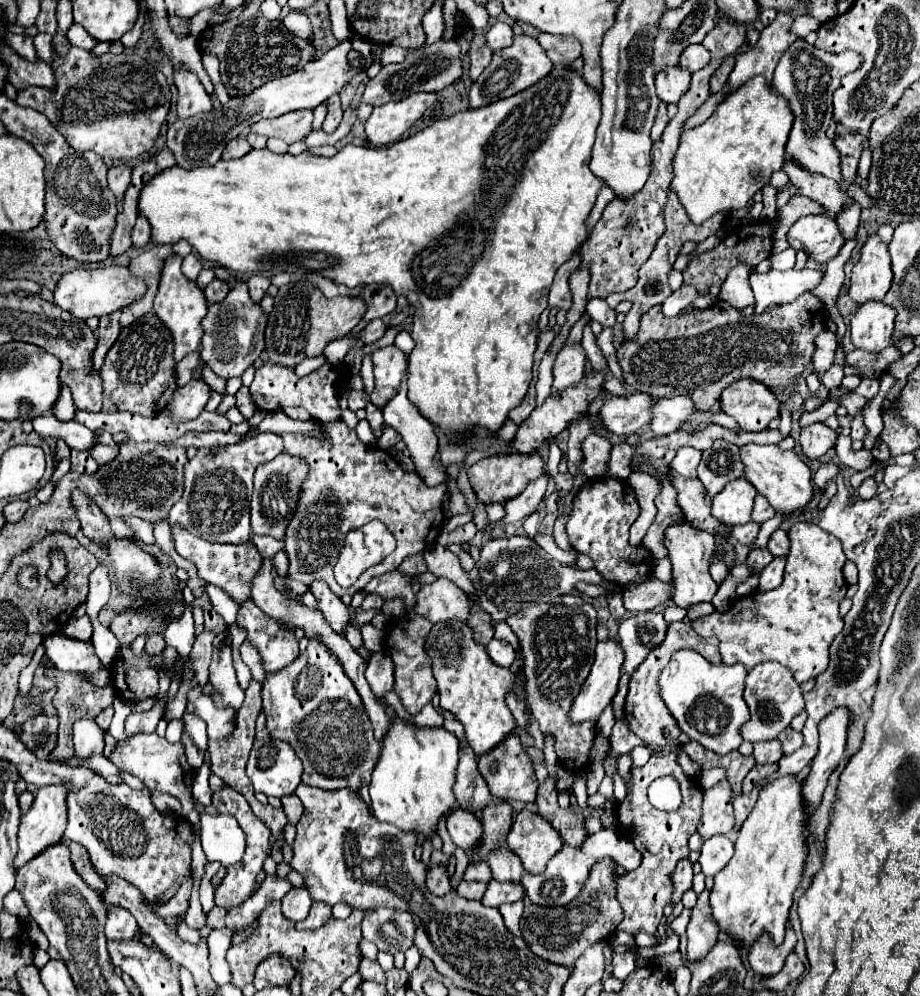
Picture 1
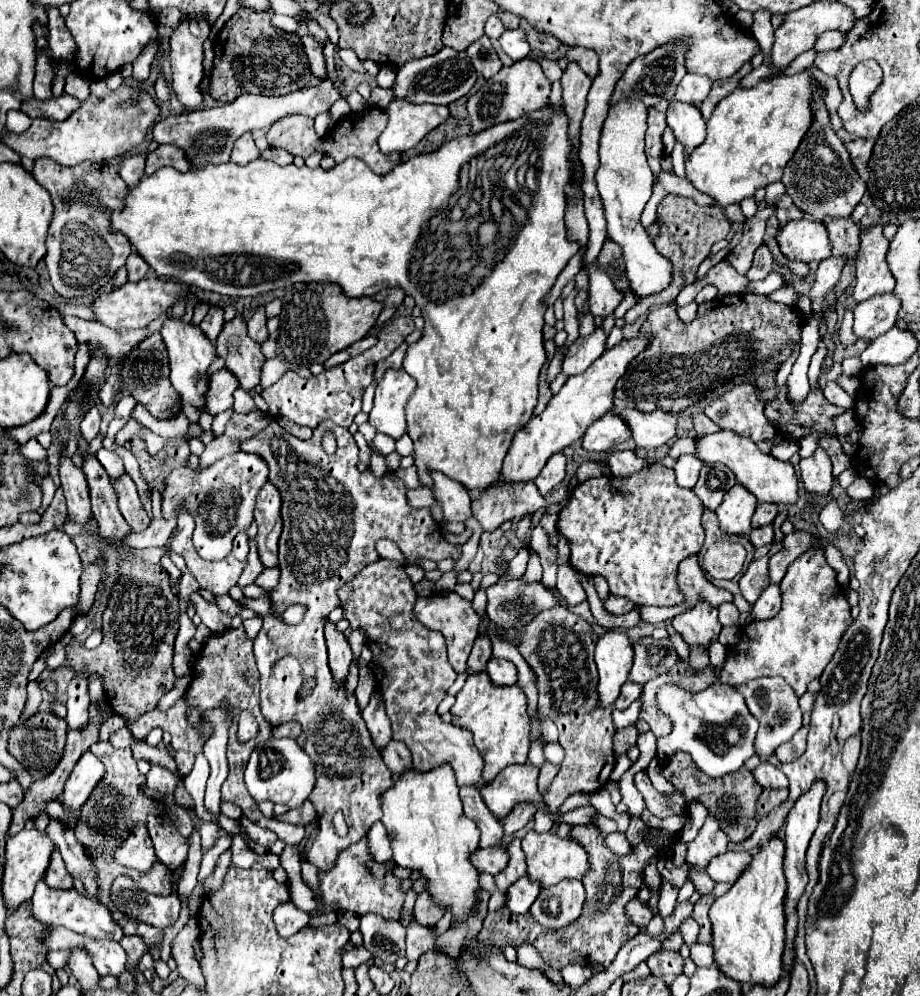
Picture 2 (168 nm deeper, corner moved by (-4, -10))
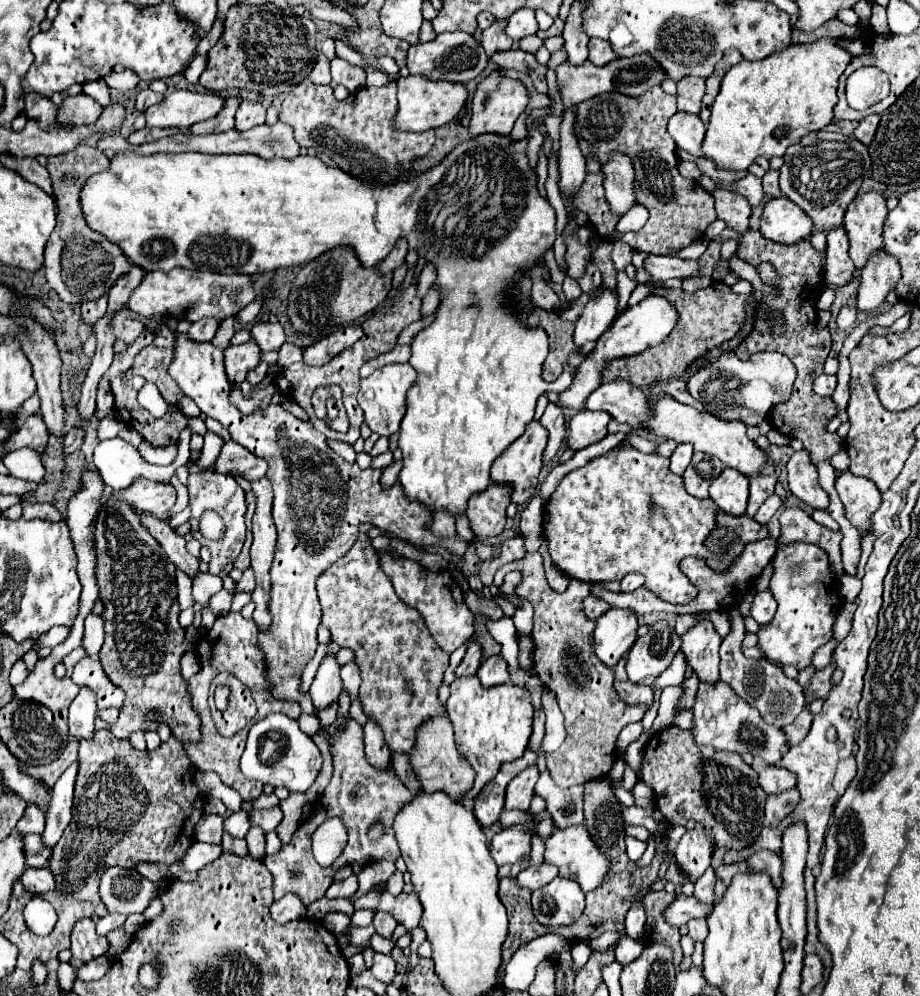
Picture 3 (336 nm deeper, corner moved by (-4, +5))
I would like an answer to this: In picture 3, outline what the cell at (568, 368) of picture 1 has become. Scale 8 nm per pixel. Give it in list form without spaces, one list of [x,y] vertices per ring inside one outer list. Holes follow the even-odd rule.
[[[602,289],[586,303],[574,329],[574,343],[582,347],[586,341],[598,341],[600,335],[612,325],[616,315],[618,293],[614,289]]]

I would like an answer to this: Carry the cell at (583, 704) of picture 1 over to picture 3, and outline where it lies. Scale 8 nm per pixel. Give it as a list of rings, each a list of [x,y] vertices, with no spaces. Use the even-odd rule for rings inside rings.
[[[608,609],[602,617],[596,619],[594,631],[594,649],[602,663],[614,667],[618,659],[630,651],[636,641],[638,617],[630,609]]]

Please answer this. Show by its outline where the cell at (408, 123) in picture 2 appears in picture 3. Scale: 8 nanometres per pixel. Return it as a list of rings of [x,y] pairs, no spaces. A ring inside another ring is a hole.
[[[408,75],[398,79],[398,115],[394,119],[398,129],[404,131],[428,131],[450,123],[466,105],[468,89],[462,83],[434,81],[422,75]]]

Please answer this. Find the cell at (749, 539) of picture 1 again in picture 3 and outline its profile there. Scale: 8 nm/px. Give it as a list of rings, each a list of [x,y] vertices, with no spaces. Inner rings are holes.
[[[776,493],[774,495],[770,495],[766,501],[764,501],[764,505],[756,511],[756,515],[754,515],[754,519],[758,521],[758,523],[762,523],[762,525],[766,525],[768,523],[768,519],[780,509],[780,505],[782,505],[784,501],[782,501],[782,497],[778,497]]]

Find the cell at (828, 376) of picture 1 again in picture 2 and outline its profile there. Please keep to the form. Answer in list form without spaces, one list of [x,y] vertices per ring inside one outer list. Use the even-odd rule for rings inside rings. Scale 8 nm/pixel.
[[[828,382],[828,384],[824,386],[824,396],[828,398],[828,402],[832,402],[832,404],[836,404],[836,406],[842,406],[842,408],[846,408],[846,410],[850,410],[850,408],[854,406],[854,398],[848,396],[838,382]]]

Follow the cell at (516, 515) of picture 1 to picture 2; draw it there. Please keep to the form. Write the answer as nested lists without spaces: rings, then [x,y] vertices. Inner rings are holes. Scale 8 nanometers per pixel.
[[[558,452],[558,454],[554,454],[554,456],[546,462],[546,466],[542,468],[542,472],[536,476],[534,482],[536,482],[536,486],[538,486],[538,492],[540,492],[542,496],[546,496],[556,484],[562,482],[564,470],[566,470],[566,460],[564,460],[564,454]]]

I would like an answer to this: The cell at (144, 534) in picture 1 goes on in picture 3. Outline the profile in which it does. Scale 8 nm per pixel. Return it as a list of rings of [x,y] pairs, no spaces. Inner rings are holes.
[[[178,571],[178,573],[176,573],[176,585],[178,585],[180,611],[192,607],[192,605],[194,605],[194,599],[192,599],[192,581],[190,581],[182,571]]]

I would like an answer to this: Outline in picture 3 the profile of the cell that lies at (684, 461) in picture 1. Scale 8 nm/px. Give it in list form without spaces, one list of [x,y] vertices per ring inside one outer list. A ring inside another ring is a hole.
[[[690,443],[678,445],[670,457],[670,471],[674,475],[682,475],[686,471],[686,465],[690,465],[690,459],[692,459],[692,445]]]

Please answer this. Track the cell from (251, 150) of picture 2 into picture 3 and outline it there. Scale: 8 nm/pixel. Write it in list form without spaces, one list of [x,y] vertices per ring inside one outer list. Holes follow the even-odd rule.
[[[242,101],[236,113],[236,129],[238,131],[246,131],[252,129],[254,125],[262,125],[266,121],[266,109],[260,103],[252,103],[252,101]]]

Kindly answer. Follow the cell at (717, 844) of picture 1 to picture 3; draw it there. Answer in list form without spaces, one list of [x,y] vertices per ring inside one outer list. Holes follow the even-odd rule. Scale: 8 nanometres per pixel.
[[[758,851],[748,859],[748,865],[756,871],[768,873],[774,881],[774,887],[780,891],[782,889],[782,859],[770,851]]]

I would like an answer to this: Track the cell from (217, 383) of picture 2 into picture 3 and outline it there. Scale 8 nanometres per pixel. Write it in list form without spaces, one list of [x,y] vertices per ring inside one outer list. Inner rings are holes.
[[[246,341],[242,345],[230,345],[224,351],[224,363],[226,363],[226,375],[234,387],[240,387],[240,383],[246,379],[246,373],[254,369],[260,363],[262,351],[258,349],[256,341]]]

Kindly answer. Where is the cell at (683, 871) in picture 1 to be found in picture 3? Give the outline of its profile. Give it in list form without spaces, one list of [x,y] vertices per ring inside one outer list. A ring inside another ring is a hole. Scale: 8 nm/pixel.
[[[678,895],[676,901],[666,909],[664,917],[668,923],[682,927],[686,925],[690,919],[706,919],[708,913],[712,911],[712,905],[700,903],[696,897],[686,897],[686,895]]]

